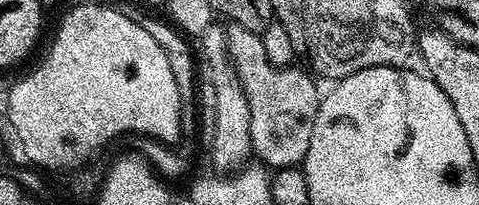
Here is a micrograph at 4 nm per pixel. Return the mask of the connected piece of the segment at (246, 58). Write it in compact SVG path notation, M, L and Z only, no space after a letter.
M230 23L225 28L227 34L227 50L235 70L239 74L239 82L250 103L251 132L250 146L252 155L261 160L281 160L277 162L301 162L307 154L307 146L311 146L311 130L315 130L315 114L321 105L322 93L317 92L317 84L297 66L276 68L267 58L267 50L263 50L261 33L252 32L237 23Z

